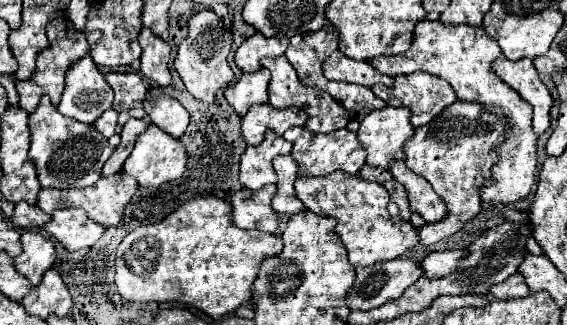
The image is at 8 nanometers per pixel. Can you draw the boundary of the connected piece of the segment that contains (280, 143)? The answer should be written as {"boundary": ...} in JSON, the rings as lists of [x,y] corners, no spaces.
{"boundary":[[[267,132],[263,142],[257,146],[247,146],[241,156],[241,174],[239,180],[249,190],[259,190],[265,184],[275,184],[277,176],[271,166],[271,160],[277,154],[291,152],[291,142],[275,132]]]}

